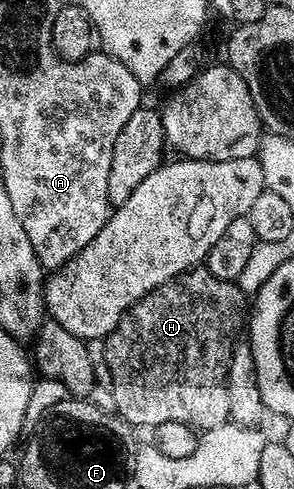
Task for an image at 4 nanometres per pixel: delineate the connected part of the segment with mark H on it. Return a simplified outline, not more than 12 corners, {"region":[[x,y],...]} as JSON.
{"region":[[195,268],[107,338],[130,426],[231,421],[241,285]]}

